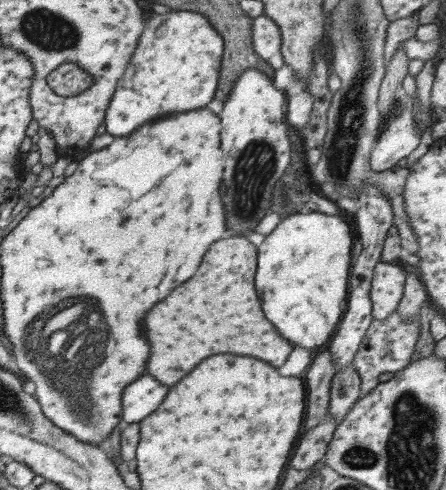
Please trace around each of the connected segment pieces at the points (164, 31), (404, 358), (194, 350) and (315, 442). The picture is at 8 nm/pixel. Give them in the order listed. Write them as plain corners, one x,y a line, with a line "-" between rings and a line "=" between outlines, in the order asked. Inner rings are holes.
189,10
152,13
145,22
136,48
124,74
116,85
116,92
105,112
106,132
114,137
128,136
142,124
196,108
204,108
216,95
225,42
216,27
203,14
=
398,310
394,311
388,319
382,321
372,320
366,335
362,337
362,343
358,345
354,357
353,364
361,379
359,398
380,383
378,382
380,375
384,373
396,374
413,363
412,354
414,354
414,347
420,336
420,326
419,320
406,321
406,319
402,319
=
232,236
214,242
204,254
198,272
146,314
144,324
150,342
146,372
172,386
204,358
224,352
254,356
272,366
282,366
292,352
292,344
264,318
254,290
254,272
256,246
246,238
=
327,414
323,422
306,432
298,444
298,450
296,450
290,466
296,470
306,470
317,462
323,461
337,424
337,420
331,418
331,414

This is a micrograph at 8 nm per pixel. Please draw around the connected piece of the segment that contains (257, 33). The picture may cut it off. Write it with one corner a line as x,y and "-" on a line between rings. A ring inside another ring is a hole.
262,14
253,19
251,37
256,54
263,60
265,68
271,72
284,66
281,32
270,17

